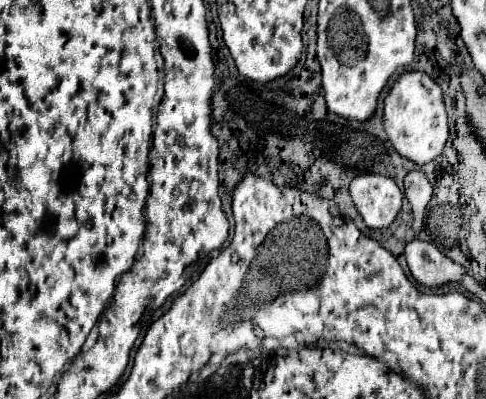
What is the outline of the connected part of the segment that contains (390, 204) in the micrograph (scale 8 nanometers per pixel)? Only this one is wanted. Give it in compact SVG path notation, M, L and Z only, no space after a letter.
M358 174L350 184L350 196L370 228L388 228L404 200L398 184L382 174Z

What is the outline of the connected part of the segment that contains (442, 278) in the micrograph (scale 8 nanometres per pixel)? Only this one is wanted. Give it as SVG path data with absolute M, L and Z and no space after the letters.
M418 238L406 244L406 260L412 276L428 288L438 288L448 282L460 282L462 276L466 274L464 266L444 256L434 242Z

